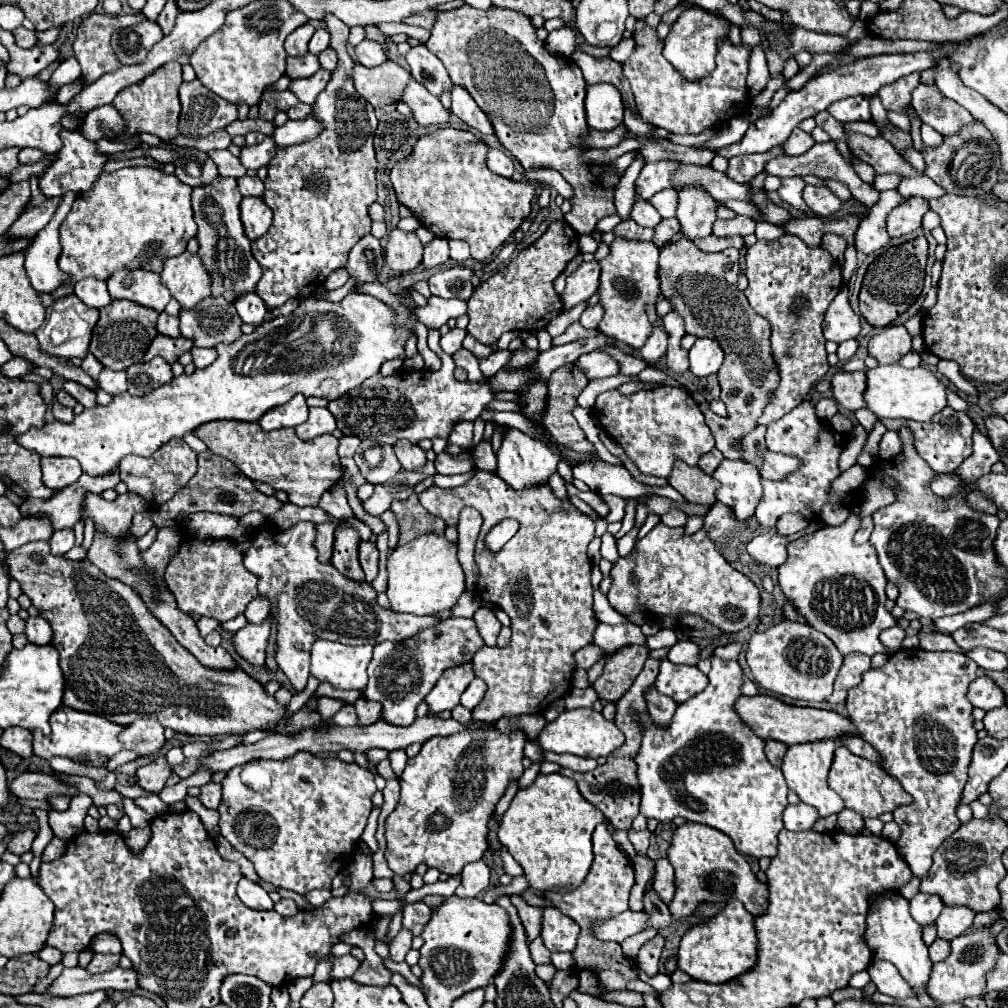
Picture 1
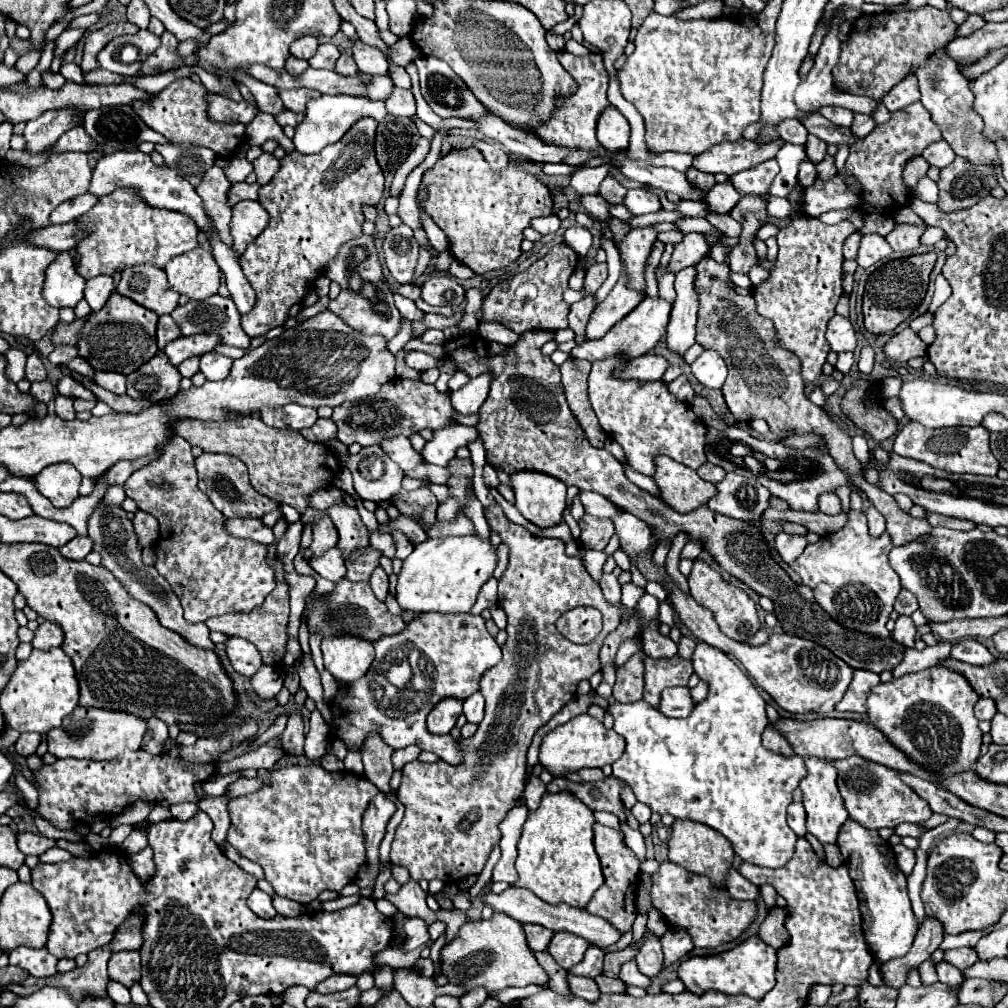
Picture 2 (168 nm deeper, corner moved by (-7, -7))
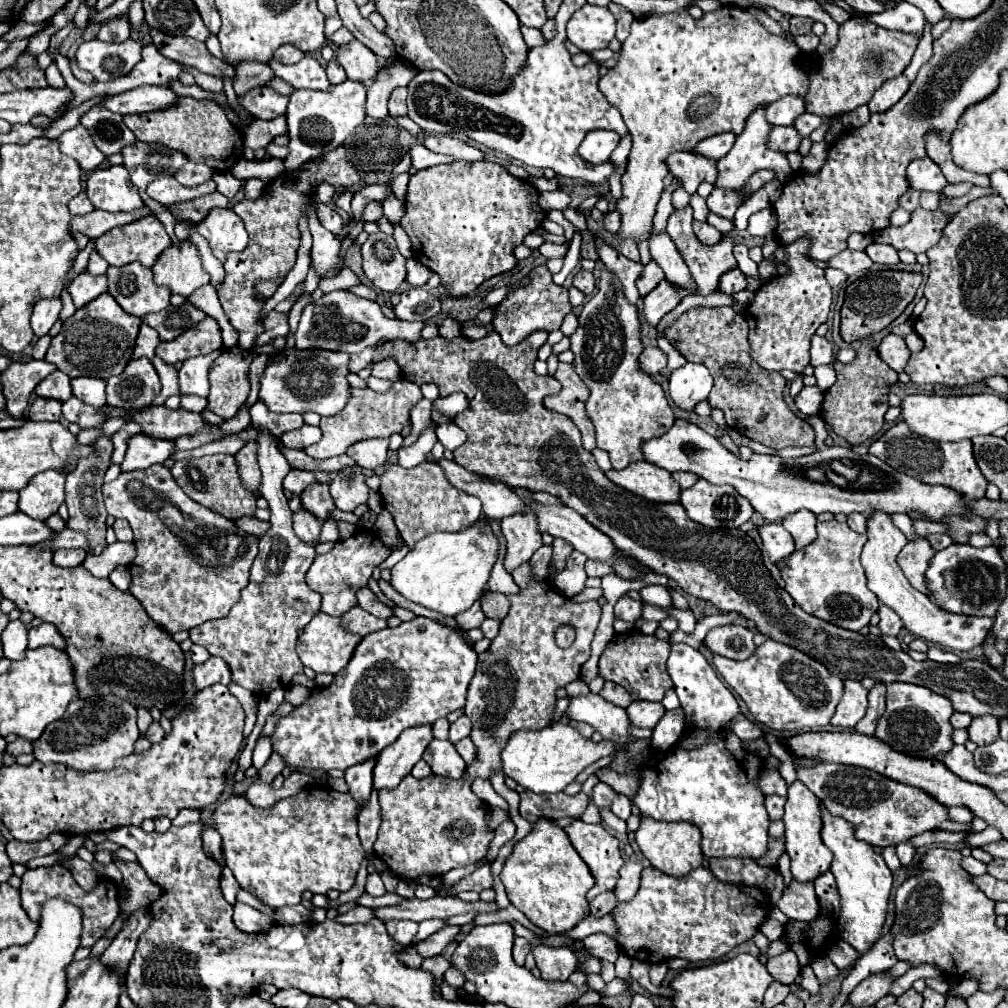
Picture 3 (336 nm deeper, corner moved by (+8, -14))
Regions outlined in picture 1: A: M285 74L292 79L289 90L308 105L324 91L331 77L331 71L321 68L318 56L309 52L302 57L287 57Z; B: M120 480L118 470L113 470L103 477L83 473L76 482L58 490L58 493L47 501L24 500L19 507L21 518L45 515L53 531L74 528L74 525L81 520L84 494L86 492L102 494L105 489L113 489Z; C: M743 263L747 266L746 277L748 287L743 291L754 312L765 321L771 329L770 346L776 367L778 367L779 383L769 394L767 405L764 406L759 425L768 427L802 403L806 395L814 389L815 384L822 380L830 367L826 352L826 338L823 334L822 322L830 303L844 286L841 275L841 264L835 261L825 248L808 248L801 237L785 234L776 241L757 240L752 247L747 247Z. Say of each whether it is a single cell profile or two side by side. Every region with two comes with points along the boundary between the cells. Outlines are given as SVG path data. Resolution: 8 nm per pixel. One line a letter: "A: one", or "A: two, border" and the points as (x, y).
A: two, border (320, 67), (310, 76), (294, 78), (292, 80)
B: one
C: one

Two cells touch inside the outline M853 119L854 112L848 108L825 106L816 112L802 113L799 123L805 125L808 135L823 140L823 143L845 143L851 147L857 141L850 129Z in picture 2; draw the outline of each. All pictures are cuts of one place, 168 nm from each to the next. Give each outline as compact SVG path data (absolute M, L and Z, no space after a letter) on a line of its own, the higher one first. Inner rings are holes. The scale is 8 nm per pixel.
M825 106L818 110L819 114L823 115L832 124L839 127L850 129L851 122L854 119L854 112L849 111L848 108L843 107L828 107Z
M818 111L802 113L801 117L799 117L799 123L805 125L808 135L815 136L828 145L845 143L851 147L857 141L856 137L852 135L851 129L835 126Z

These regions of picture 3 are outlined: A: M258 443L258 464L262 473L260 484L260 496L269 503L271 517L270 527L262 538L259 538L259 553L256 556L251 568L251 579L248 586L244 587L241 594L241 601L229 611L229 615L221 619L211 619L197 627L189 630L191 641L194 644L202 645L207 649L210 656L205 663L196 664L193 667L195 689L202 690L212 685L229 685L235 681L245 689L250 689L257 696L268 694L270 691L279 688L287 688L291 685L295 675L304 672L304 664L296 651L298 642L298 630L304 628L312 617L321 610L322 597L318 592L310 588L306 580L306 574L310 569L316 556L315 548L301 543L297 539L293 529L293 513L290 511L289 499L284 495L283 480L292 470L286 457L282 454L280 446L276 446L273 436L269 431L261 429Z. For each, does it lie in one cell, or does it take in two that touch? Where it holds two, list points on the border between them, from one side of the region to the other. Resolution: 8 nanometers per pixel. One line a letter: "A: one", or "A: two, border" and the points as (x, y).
A: two, border (211, 656), (220, 656), (228, 664), (231, 669), (232, 680)

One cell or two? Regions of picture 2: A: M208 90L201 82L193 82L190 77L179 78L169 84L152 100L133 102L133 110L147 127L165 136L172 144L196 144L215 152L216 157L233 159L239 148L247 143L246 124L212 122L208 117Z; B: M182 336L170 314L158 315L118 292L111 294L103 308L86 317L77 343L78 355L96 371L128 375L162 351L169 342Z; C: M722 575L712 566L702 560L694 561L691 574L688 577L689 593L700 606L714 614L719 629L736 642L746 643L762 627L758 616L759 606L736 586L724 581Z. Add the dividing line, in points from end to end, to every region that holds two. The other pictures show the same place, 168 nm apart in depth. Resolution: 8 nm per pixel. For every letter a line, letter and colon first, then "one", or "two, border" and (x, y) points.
A: one
B: two, border (158, 315), (155, 339), (156, 346), (160, 350)
C: one

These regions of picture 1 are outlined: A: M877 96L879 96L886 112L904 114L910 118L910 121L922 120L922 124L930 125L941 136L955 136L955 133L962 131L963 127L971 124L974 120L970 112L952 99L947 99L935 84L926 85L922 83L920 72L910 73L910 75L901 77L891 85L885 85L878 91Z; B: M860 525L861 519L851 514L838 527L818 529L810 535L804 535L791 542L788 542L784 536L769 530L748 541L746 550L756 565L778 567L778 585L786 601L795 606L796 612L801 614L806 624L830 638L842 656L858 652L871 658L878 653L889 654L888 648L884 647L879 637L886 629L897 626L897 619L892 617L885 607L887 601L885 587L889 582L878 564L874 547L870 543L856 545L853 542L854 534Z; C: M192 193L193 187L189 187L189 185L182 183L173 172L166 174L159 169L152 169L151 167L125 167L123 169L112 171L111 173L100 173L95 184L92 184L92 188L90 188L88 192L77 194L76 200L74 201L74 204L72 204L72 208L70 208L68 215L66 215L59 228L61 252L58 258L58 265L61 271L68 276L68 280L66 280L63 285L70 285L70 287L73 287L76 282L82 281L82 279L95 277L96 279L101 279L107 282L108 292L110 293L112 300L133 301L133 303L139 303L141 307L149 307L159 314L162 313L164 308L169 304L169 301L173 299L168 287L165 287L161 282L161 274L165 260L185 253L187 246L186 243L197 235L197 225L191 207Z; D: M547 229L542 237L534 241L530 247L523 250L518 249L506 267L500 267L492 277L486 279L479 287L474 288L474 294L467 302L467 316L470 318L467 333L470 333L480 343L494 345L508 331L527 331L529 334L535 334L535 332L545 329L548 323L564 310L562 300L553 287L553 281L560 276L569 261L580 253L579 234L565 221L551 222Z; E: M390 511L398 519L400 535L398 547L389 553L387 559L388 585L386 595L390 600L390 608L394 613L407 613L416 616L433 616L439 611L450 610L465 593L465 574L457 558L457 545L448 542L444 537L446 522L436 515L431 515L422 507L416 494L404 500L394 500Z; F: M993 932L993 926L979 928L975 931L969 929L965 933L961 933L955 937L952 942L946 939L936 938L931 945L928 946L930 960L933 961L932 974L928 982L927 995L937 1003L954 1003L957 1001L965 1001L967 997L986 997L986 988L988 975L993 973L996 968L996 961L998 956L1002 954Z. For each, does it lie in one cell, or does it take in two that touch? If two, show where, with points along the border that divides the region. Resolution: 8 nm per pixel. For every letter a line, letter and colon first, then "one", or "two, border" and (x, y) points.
A: two, border (921, 82), (911, 93), (911, 105), (921, 119)
B: two, border (788, 542), (785, 560), (775, 565)
C: two, border (160, 274), (142, 268), (121, 269), (117, 270), (107, 281)
D: one
E: two, border (442, 536), (433, 532), (421, 534), (409, 542), (398, 546)
F: two, border (951, 942), (947, 955), (933, 963)

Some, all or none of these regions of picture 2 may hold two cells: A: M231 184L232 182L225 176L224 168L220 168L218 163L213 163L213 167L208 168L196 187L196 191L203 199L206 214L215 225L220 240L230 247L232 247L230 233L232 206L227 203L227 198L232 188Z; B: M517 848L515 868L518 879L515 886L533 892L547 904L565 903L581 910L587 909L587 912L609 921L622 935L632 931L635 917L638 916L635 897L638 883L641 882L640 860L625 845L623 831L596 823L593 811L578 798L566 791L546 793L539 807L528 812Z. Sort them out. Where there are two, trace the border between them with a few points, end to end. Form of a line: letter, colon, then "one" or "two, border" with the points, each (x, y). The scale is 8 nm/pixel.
A: one
B: two, border (595, 822), (592, 825), (592, 842), (600, 861), (603, 880), (590, 897), (586, 908)

